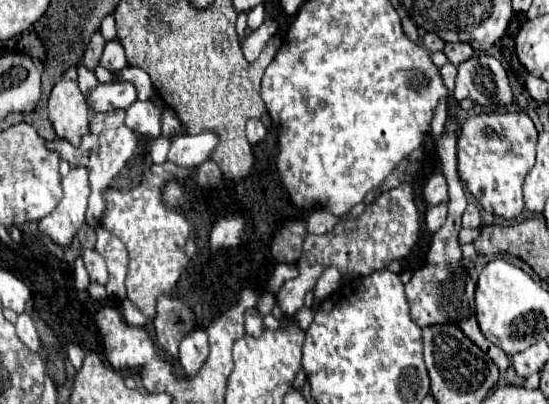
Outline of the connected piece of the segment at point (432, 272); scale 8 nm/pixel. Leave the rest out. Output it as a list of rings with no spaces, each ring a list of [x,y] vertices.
[[[453,124],[443,132],[441,140],[437,142],[437,154],[441,160],[441,168],[443,174],[447,178],[449,184],[449,216],[447,222],[433,234],[431,240],[431,248],[427,252],[427,264],[423,268],[419,268],[413,278],[405,284],[405,294],[411,306],[411,318],[421,326],[437,326],[437,324],[457,324],[463,334],[475,342],[485,354],[489,354],[489,358],[499,366],[501,372],[507,370],[509,366],[509,356],[499,350],[497,346],[493,346],[491,342],[485,340],[485,336],[481,334],[479,326],[477,326],[477,318],[475,318],[475,308],[473,308],[473,296],[475,296],[475,280],[469,276],[467,268],[461,264],[463,254],[461,254],[461,244],[459,244],[459,232],[461,232],[461,216],[463,210],[467,206],[467,198],[463,192],[463,184],[459,180],[457,174],[457,136],[453,132]]]

